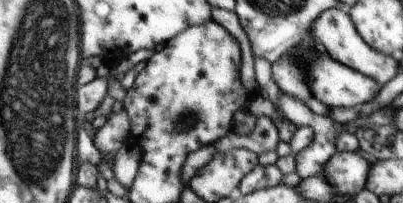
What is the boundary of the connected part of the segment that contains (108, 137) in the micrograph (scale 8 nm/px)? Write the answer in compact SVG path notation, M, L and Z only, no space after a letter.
M123 108L96 131L94 134L96 146L103 152L106 160L109 161L110 157L124 144L128 132L129 122Z

